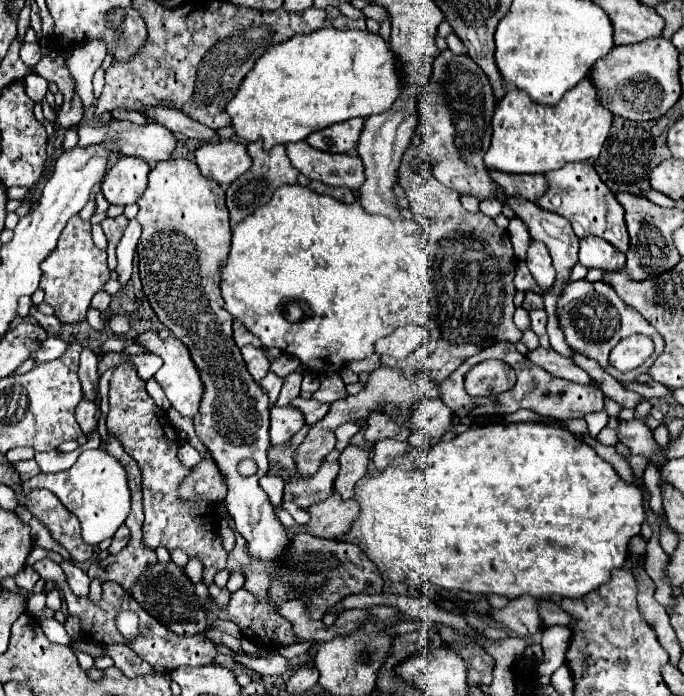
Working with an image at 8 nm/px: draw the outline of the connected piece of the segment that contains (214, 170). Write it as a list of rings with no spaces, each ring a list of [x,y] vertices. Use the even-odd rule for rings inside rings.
[[[206,142],[196,150],[196,164],[206,178],[228,186],[250,168],[252,158],[240,142]]]

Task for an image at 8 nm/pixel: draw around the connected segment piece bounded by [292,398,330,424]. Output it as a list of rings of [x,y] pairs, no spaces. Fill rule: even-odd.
[[[298,398],[298,400],[292,400],[292,406],[298,406],[304,416],[306,416],[306,424],[316,424],[320,418],[324,418],[330,410],[330,404],[324,404],[324,402],[318,402],[314,398],[310,400],[304,400],[304,398]]]

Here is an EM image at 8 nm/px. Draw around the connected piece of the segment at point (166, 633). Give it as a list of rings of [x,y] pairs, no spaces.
[[[140,608],[140,630],[138,636],[130,642],[130,648],[146,660],[154,670],[158,672],[172,672],[178,666],[208,666],[214,664],[214,658],[218,656],[216,646],[204,636],[204,634],[194,634],[194,636],[178,636],[164,624],[160,624],[156,618],[152,618],[146,610]]]

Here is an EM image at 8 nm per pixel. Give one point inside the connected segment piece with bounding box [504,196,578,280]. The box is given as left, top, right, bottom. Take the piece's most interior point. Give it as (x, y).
(546, 227)

